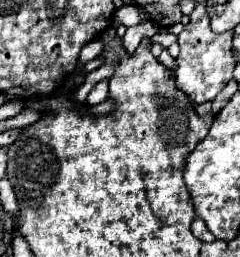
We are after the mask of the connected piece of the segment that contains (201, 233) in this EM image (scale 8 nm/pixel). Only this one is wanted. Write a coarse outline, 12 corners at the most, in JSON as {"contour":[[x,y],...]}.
{"contour":[[200,217],[192,223],[192,233],[202,241],[212,241],[214,235],[206,229]]}

